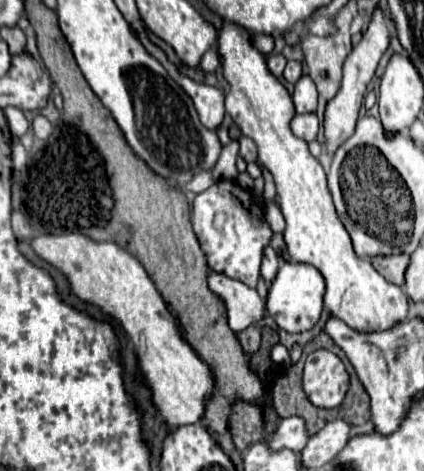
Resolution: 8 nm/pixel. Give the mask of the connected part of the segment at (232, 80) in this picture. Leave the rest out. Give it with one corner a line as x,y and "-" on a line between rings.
222,21
218,29
218,55
224,79
230,85
226,111
240,127
242,135
256,143
260,165
274,177
278,189
276,203
286,219
284,241
290,259
308,263
324,275
324,307
348,327
356,331
390,329
396,321
406,317
406,293
402,287
386,281
368,259
360,259
354,253
350,235
336,215
322,165
308,151
308,143
294,137
290,129
290,117
294,117
296,111
288,89
270,73
264,55
254,47
250,31
236,23

